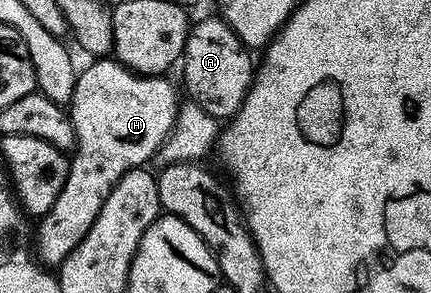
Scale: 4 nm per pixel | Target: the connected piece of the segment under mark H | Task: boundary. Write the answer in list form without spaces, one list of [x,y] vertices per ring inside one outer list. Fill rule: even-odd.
[[[100,56],[89,62],[92,63],[76,75],[76,87],[70,103],[76,145],[68,164],[66,184],[62,184],[58,200],[54,200],[46,213],[39,215],[37,222],[40,223],[34,226],[35,253],[39,261],[49,268],[59,268],[67,262],[74,248],[78,248],[78,244],[88,237],[94,220],[98,220],[98,212],[102,212],[102,204],[106,204],[118,180],[122,180],[126,172],[143,167],[157,157],[158,149],[172,132],[177,110],[182,105],[182,98],[176,95],[175,84],[167,82],[167,77],[136,74],[112,56]]]

